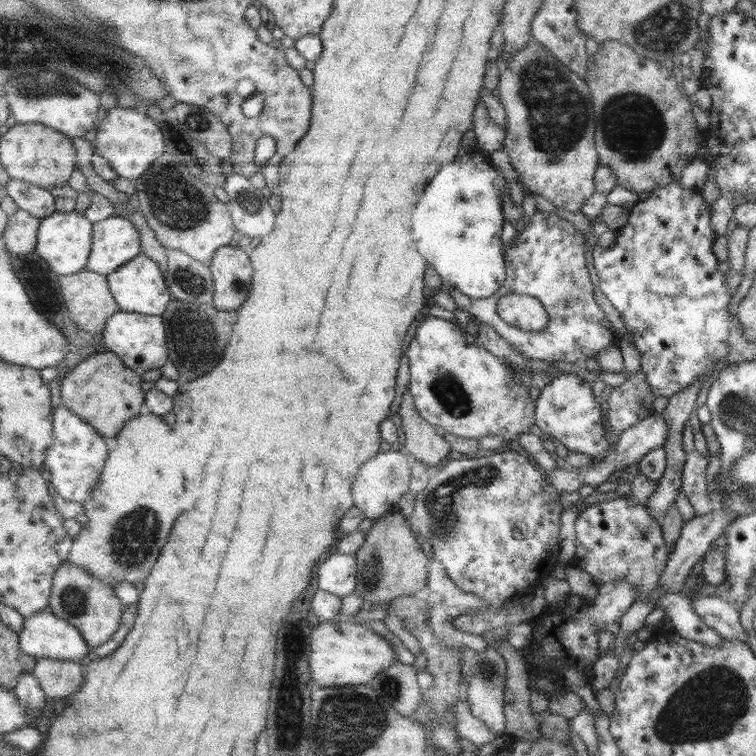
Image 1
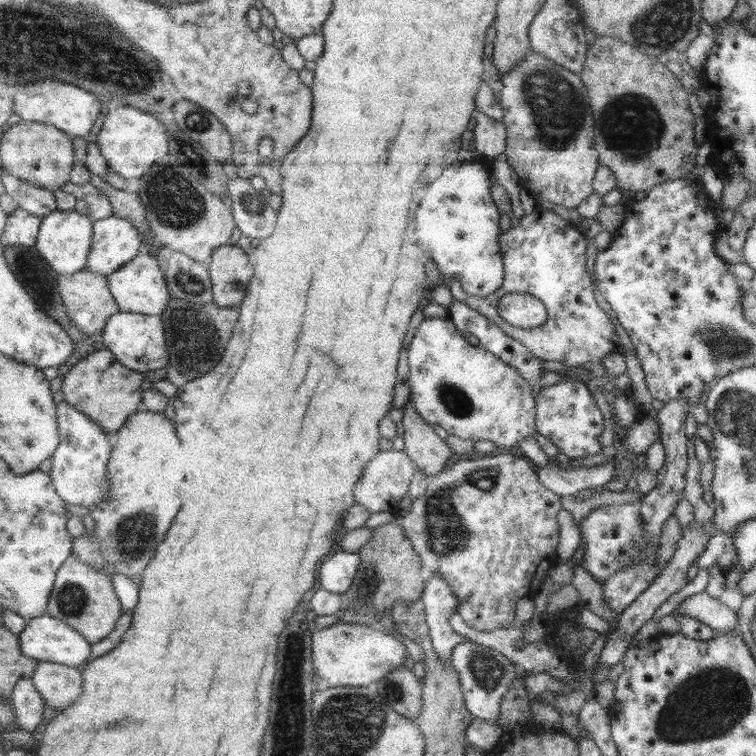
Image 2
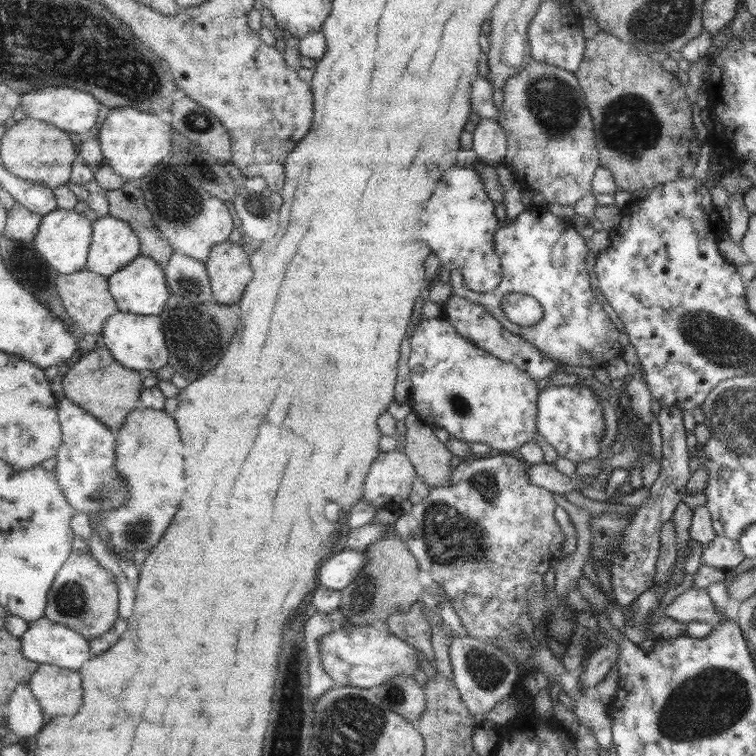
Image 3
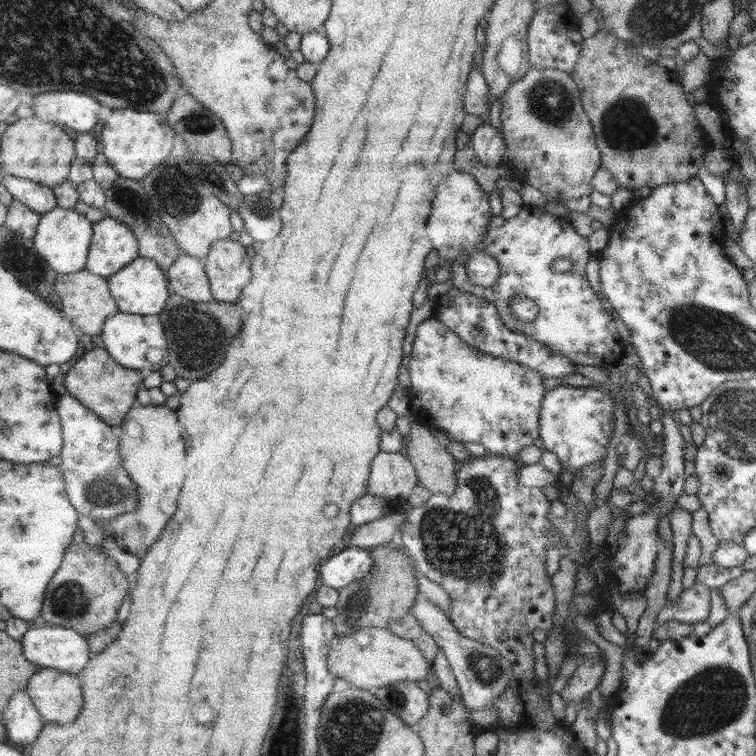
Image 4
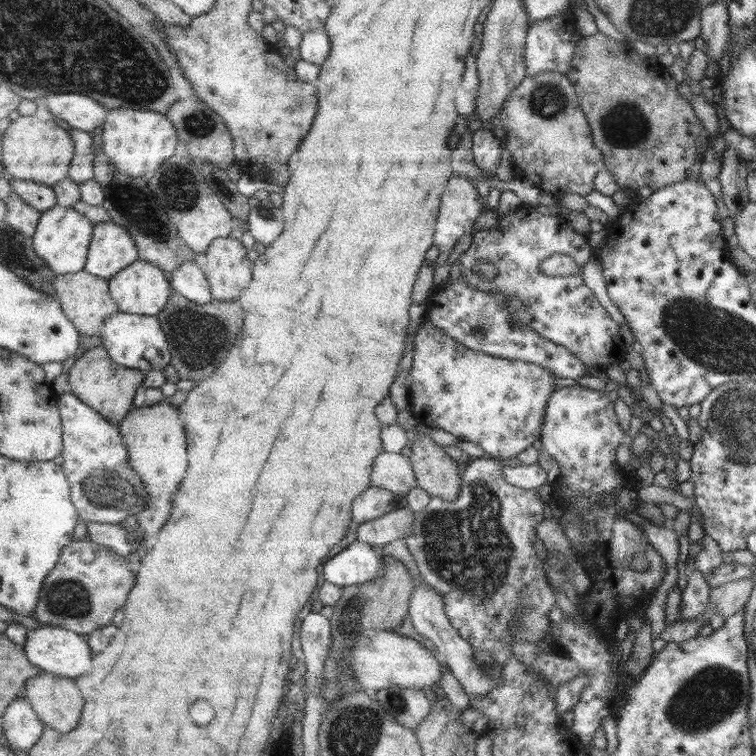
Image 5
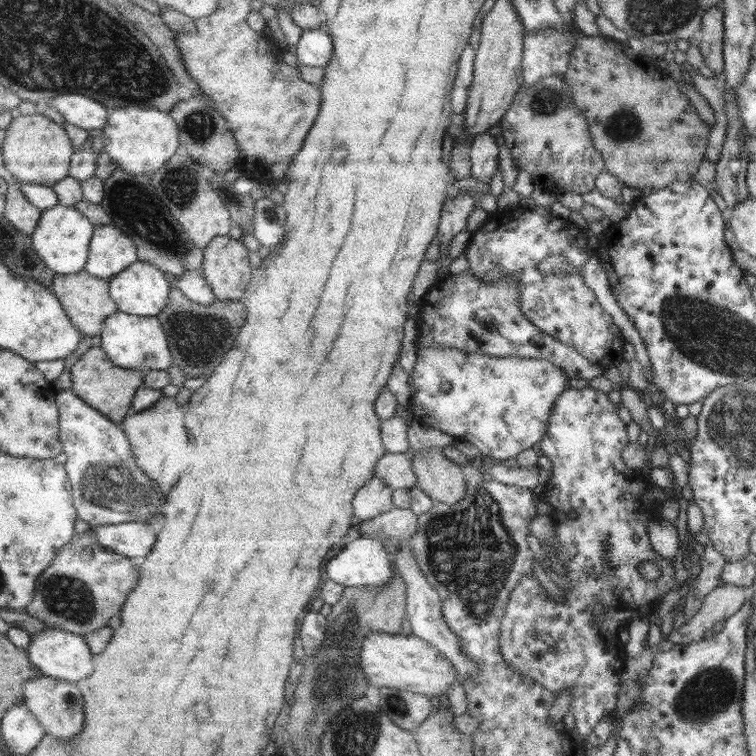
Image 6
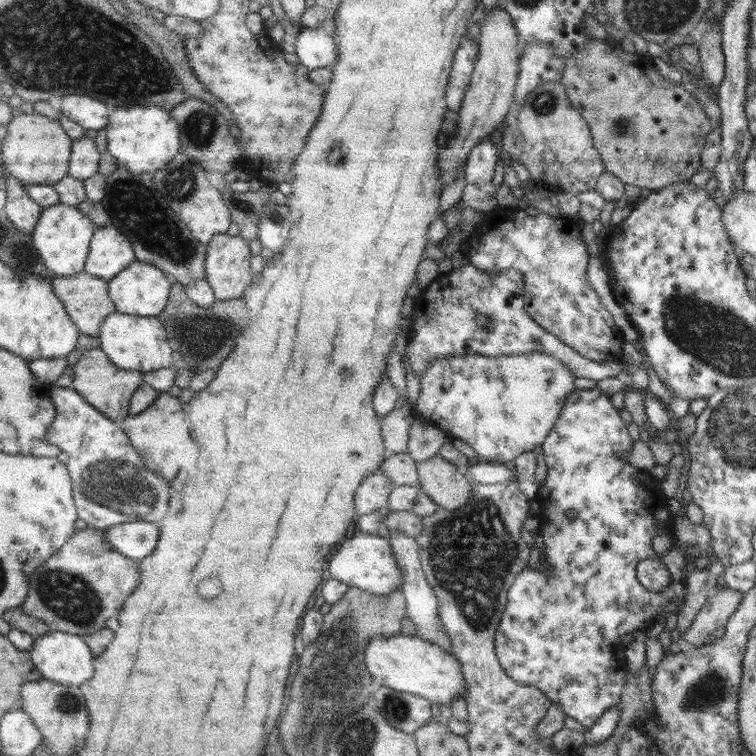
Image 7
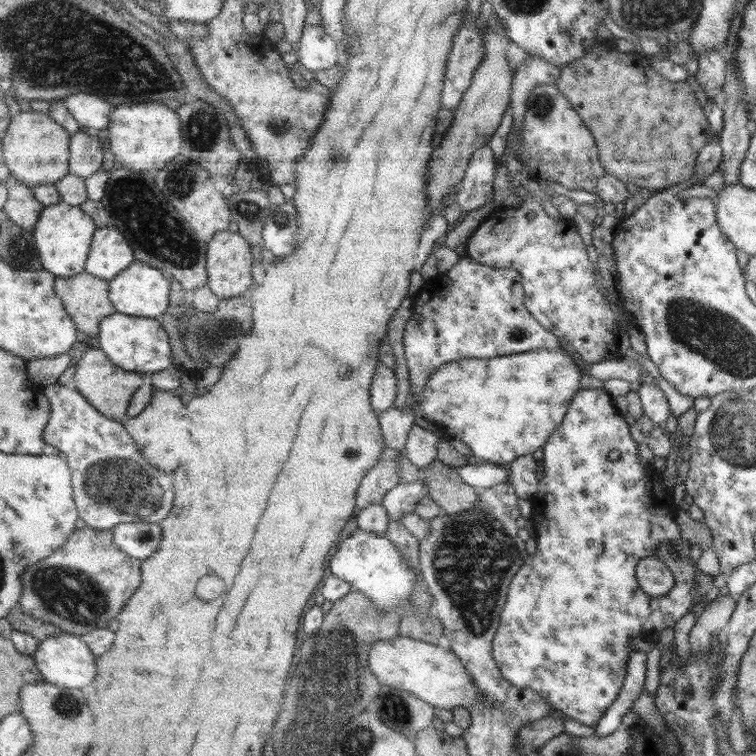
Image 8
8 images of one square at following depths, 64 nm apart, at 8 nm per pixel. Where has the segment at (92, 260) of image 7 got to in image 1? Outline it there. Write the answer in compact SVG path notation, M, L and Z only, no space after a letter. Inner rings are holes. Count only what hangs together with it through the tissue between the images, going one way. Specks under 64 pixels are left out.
M114 214L94 224L93 246L86 268L110 275L141 254L141 240L135 224Z

